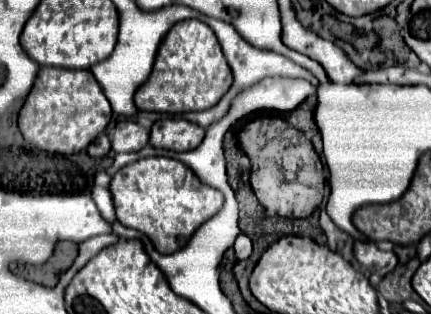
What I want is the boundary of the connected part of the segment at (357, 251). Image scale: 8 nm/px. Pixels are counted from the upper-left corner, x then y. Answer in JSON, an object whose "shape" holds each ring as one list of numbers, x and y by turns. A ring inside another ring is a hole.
{"shape":[[354,241,354,257,362,267,380,277,388,275,398,265,394,251,382,251,374,241]]}

